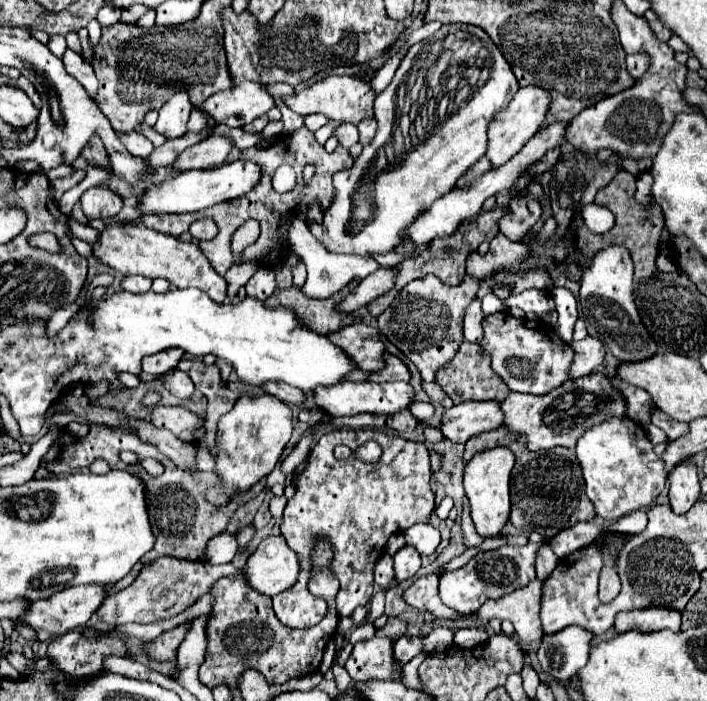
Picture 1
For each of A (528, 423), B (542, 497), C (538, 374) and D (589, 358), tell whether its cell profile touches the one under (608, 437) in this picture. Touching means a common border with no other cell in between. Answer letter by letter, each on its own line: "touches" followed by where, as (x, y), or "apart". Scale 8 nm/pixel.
A: touches (595, 425)
B: touches (583, 484)
C: apart
D: apart

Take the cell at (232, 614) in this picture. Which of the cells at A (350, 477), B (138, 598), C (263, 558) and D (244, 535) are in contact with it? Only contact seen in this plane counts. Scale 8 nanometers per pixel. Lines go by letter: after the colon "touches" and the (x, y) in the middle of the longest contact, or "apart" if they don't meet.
A: touches (310, 591)
B: touches (220, 578)
C: touches (252, 588)
D: apart

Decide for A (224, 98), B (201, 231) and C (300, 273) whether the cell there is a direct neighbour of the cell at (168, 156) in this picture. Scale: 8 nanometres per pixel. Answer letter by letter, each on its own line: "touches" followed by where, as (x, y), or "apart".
A: apart
B: apart
C: apart

